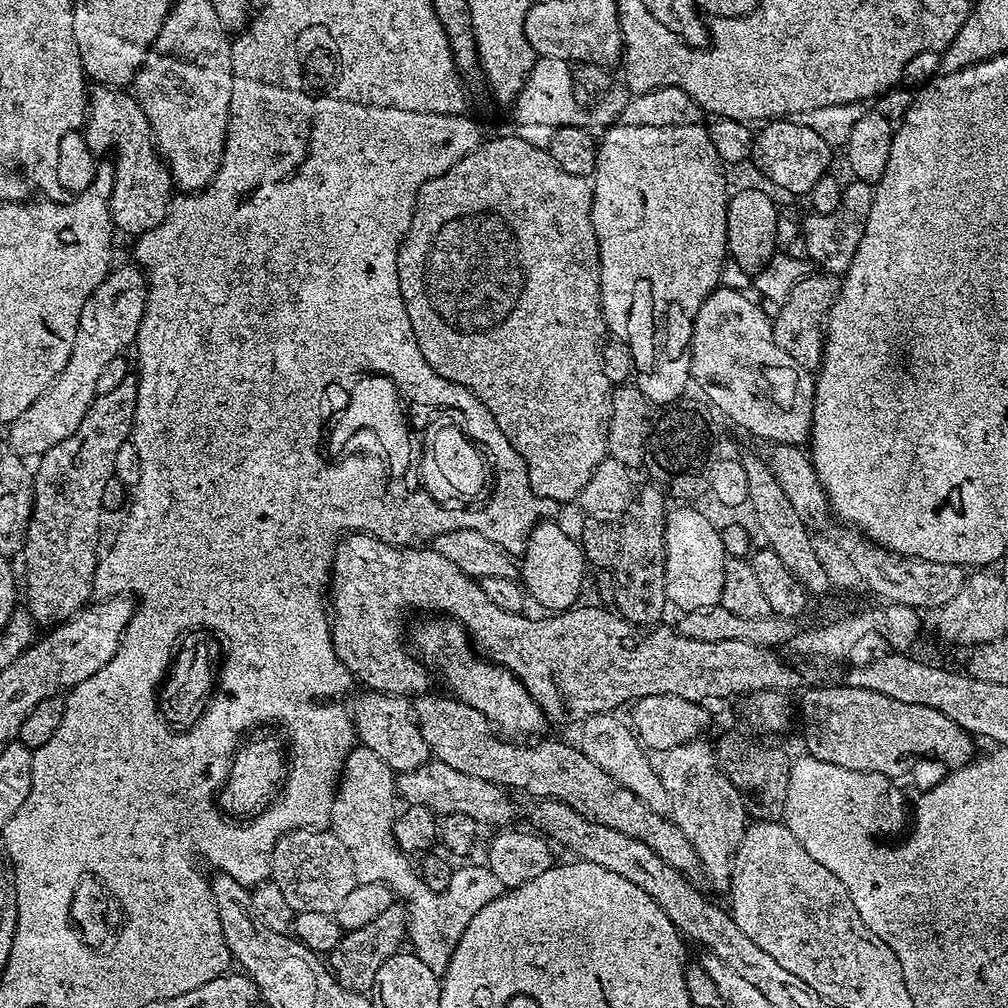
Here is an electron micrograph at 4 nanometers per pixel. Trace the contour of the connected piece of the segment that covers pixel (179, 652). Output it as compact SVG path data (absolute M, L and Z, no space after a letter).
M215 626L192 627L173 636L167 655L168 660L161 671L161 681L154 682L151 688L152 709L157 711L164 733L176 736L198 725L204 720L203 715L211 711L222 673L227 669L229 644L225 640L225 634Z

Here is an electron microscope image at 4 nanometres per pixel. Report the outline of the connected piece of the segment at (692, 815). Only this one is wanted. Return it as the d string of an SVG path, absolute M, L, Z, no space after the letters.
M704 738L682 741L655 757L656 773L666 789L670 818L686 834L698 854L703 875L716 888L727 889L732 878L732 859L746 827L745 797L716 764L713 745Z

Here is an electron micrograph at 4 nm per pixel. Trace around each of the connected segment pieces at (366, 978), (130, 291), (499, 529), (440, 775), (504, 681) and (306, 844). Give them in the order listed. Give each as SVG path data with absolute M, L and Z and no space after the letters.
M393 902L378 918L373 918L366 926L358 930L344 932L340 937L338 946L334 946L332 952L327 953L326 964L332 973L332 977L346 990L354 990L365 994L371 993L376 987L378 970L386 958L401 951L408 931L408 918L405 905Z
M129 262L121 269L109 271L107 278L94 290L94 294L90 294L90 298L86 298L86 306L82 306L82 314L78 318L78 330L74 334L74 350L70 350L70 358L66 362L66 366L62 366L62 370L56 375L54 382L50 382L50 386L46 386L46 390L42 394L38 394L38 398L34 398L34 402L30 402L30 406L26 406L26 410L22 410L22 414L18 414L18 418L7 425L8 441L6 444L11 451L21 458L29 458L28 456L39 458L46 450L58 446L58 442L62 442L62 438L70 438L70 434L74 434L74 430L78 430L78 426L82 426L82 418L86 418L92 401L98 395L96 387L103 368L110 361L124 354L127 348L129 351L135 345L140 323L146 316L144 299L149 296L147 279L135 263Z
M485 418L481 424L471 429L476 443L489 456L493 472L493 483L490 489L492 497L481 508L470 507L465 516L460 518L460 527L484 534L508 554L523 553L524 543L532 533L532 528L541 518L547 517L544 515L550 508L549 501L543 496L538 496L530 486L526 462L510 446L506 434L498 430L498 422Z
M435 758L429 759L413 772L399 773L395 777L394 788L399 799L401 796L404 802L421 804L437 814L461 812L470 814L470 818L477 822L484 823L485 820L488 824L500 824L496 826L508 826L513 823L509 793L501 785L474 778L470 774L462 774L462 770L454 770L454 766L446 766L446 762Z
M446 618L441 621L422 623L416 630L416 640L421 650L436 663L441 678L448 683L447 691L455 699L482 713L489 724L501 733L512 738L531 737L528 735L538 731L546 717L519 678L513 676L508 668L478 654L458 620Z
M295 828L278 842L272 851L271 883L278 886L293 913L330 912L335 914L346 894L354 890L358 882L354 874L354 862L350 850L342 846L339 838L330 830Z

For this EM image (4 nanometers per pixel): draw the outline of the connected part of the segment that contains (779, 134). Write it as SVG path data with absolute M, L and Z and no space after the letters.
M769 120L761 132L755 133L750 153L753 164L772 184L777 184L784 192L792 196L807 197L808 191L829 171L832 164L833 145L828 144L814 130L792 120Z

